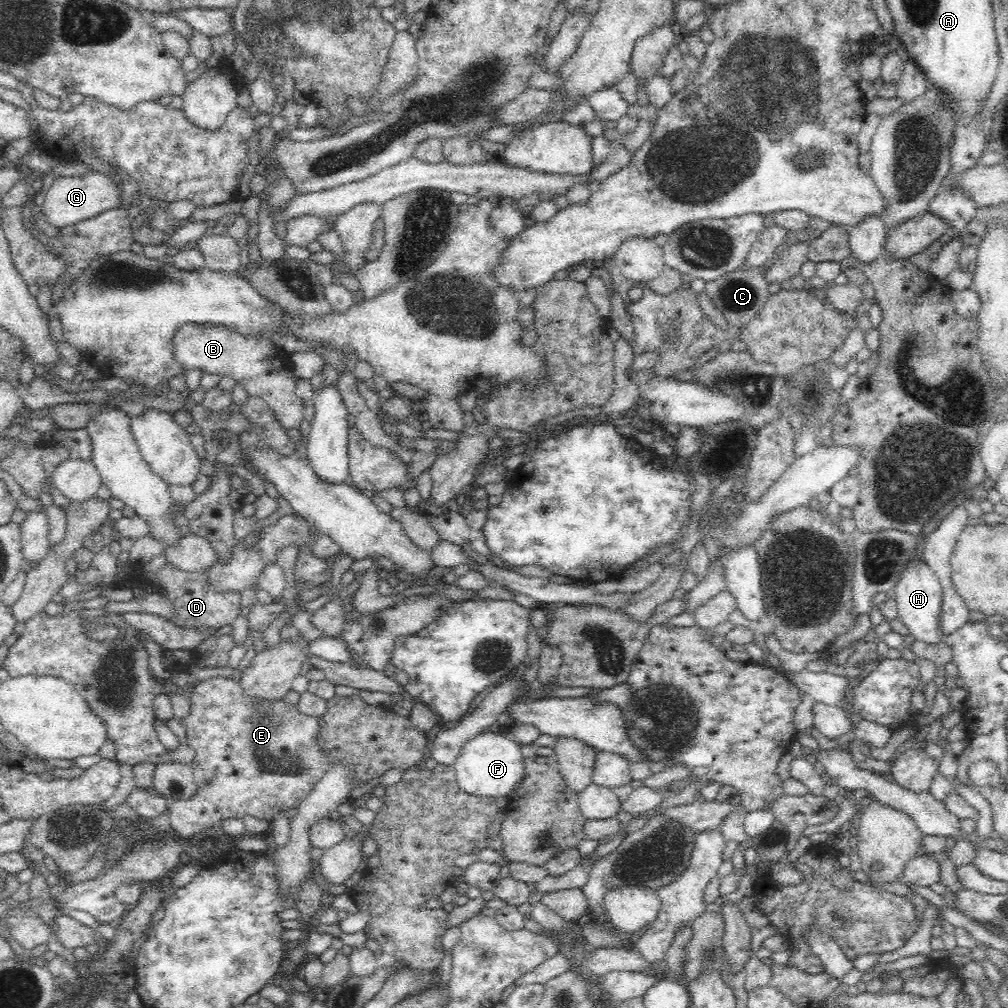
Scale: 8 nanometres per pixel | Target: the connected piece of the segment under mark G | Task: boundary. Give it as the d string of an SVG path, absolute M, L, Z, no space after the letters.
M94 171L84 177L58 177L52 182L45 194L41 214L44 215L50 226L57 229L67 228L79 224L84 220L91 220L101 213L109 212L119 206L120 190L106 173Z

